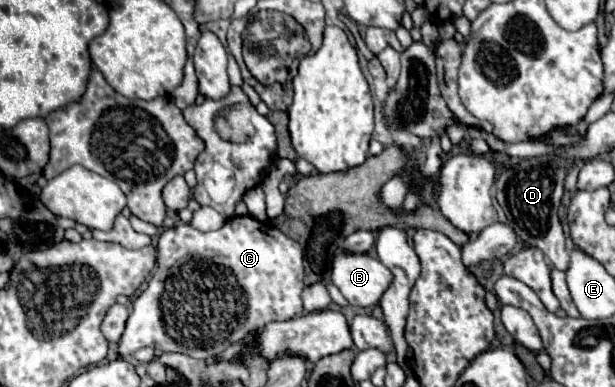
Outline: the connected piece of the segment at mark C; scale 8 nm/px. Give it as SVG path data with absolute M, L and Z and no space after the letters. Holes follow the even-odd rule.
M234 216L226 220L226 224L220 230L214 232L200 232L190 224L178 224L162 232L156 250L158 268L152 274L148 288L134 300L132 312L126 320L126 330L118 342L118 354L122 358L134 354L144 346L152 346L160 352L182 352L192 358L204 360L222 354L228 346L240 342L252 330L262 328L268 322L290 320L302 312L300 292L304 288L304 268L302 268L304 250L296 240L284 236L278 228L256 220L254 216ZM210 300L212 300L212 338L210 338Z

